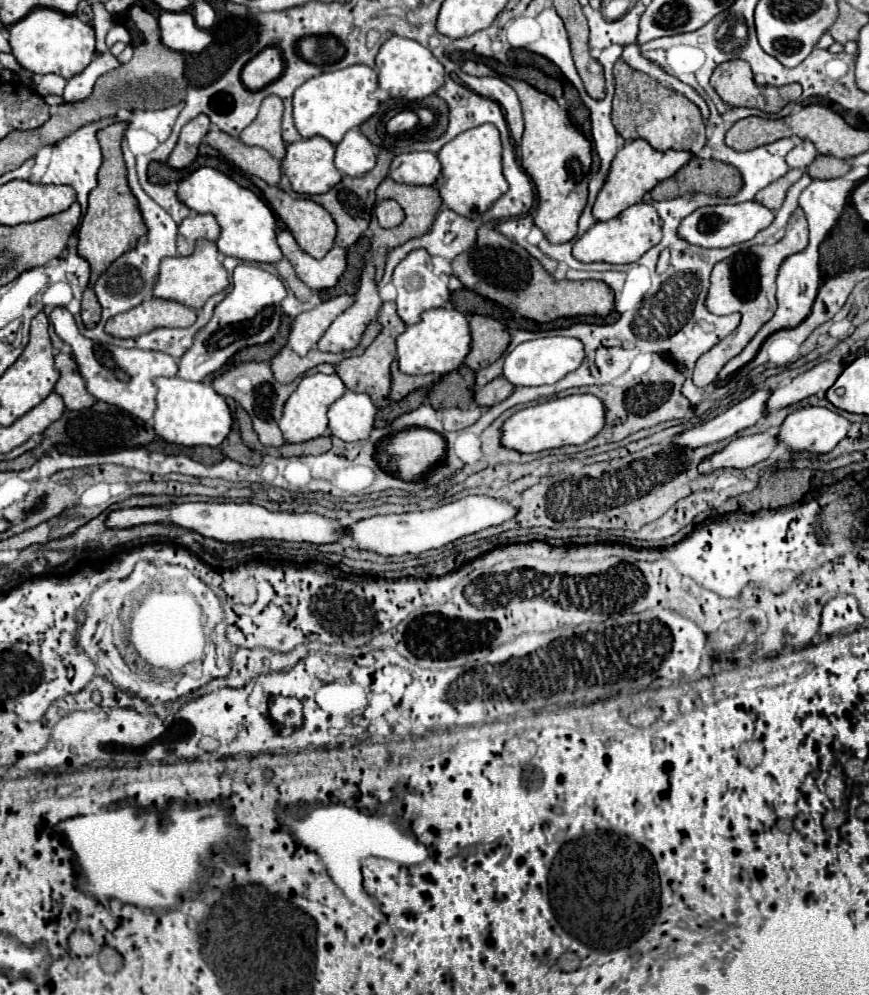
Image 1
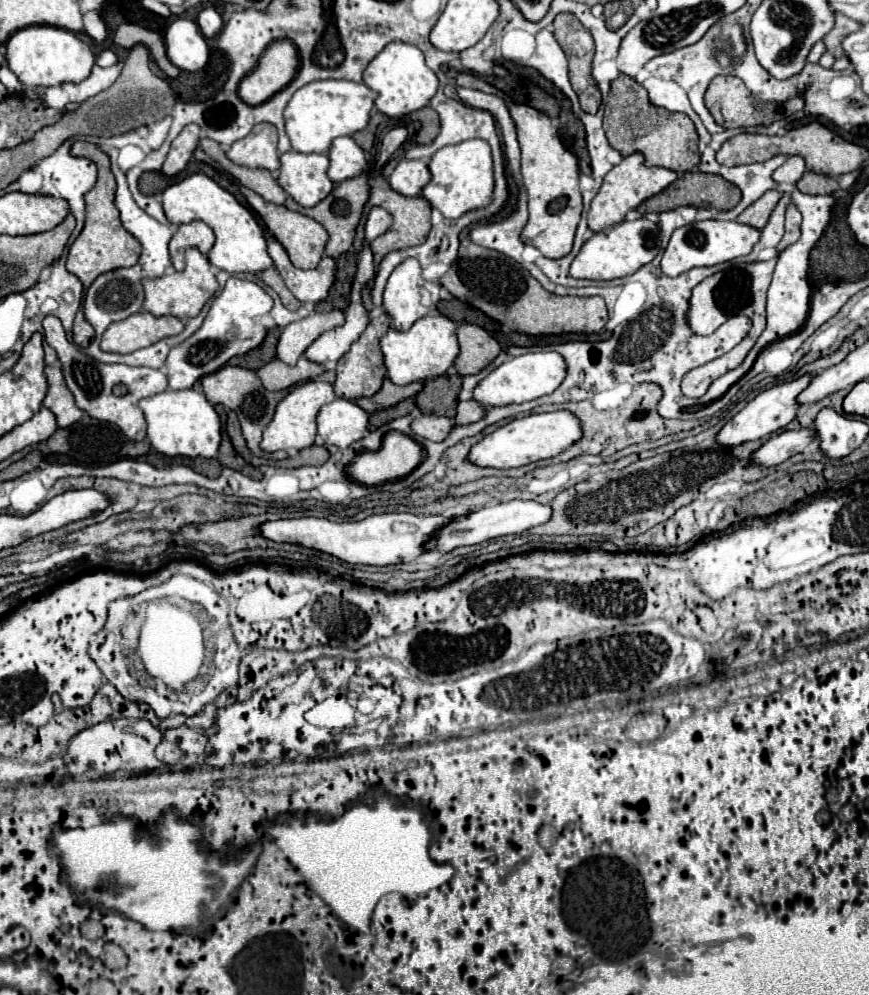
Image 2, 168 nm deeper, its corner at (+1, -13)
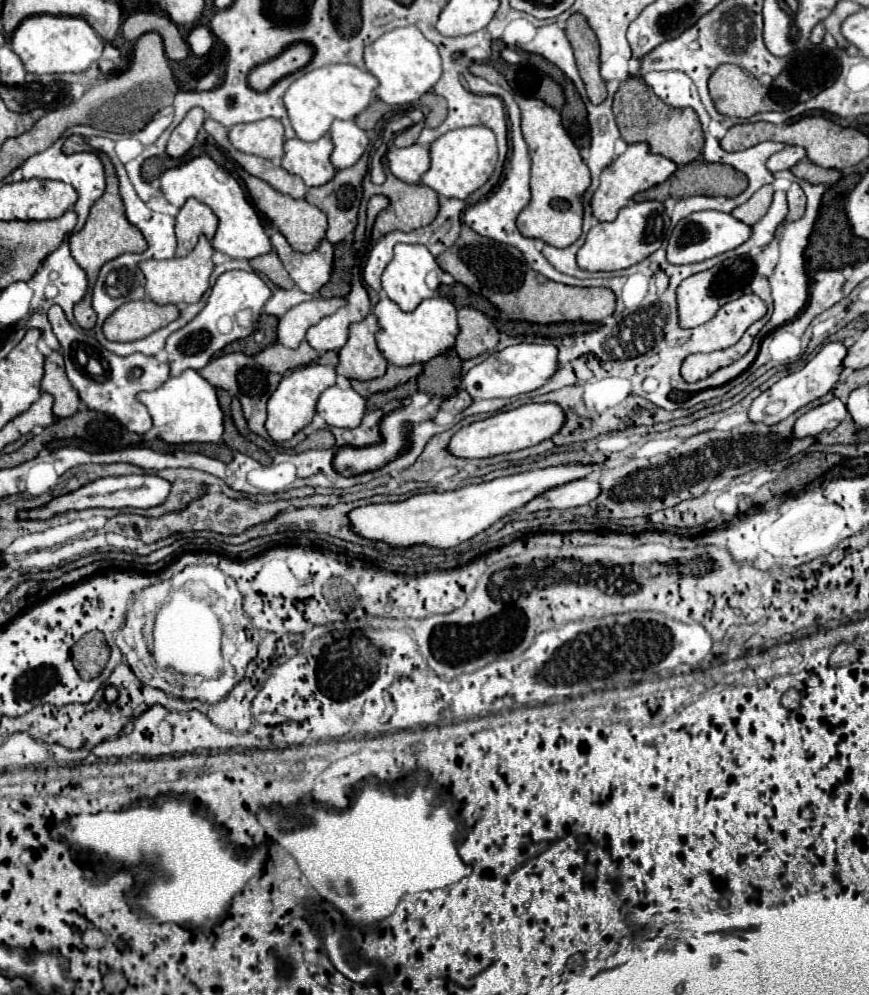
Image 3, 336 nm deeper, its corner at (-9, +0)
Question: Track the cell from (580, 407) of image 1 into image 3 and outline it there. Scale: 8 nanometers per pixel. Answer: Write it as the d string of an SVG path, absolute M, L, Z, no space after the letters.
M557 403L521 405L517 409L503 411L503 413L491 415L483 421L461 427L449 441L449 451L457 457L467 457L467 459L481 459L481 457L493 457L493 455L501 455L501 453L513 453L513 451L521 451L521 449L539 445L541 441L559 433L563 429L563 425L565 425L565 413L563 413L561 405L557 405Z

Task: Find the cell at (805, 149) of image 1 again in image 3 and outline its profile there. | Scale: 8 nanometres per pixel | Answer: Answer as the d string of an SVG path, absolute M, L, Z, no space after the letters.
M787 145L783 151L779 151L779 153L769 157L767 167L769 167L771 173L783 171L783 169L793 169L805 157L807 157L807 151L803 147L791 147L791 145Z

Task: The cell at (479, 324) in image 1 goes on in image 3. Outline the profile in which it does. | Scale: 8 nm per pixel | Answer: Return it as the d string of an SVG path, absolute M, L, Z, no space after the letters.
M471 307L459 309L459 329L461 333L457 337L455 351L463 361L493 351L501 335L485 313Z

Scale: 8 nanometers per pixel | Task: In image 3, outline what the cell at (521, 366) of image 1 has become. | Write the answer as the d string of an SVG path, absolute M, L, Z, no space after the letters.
M519 343L503 351L491 353L483 363L475 365L467 375L463 375L461 385L469 391L471 397L479 399L497 399L497 397L515 397L521 393L531 393L543 387L559 369L557 361L559 349L555 345L537 345L537 343Z

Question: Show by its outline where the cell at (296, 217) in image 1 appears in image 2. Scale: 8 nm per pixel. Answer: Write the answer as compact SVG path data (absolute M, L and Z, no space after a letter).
M241 188L241 192L243 192L243 196L247 198L247 202L249 202L249 206L261 216L261 220L265 222L265 226L269 228L269 232L277 238L277 242L285 248L285 252L289 254L289 260L293 262L293 266L297 266L297 268L315 268L317 264L319 264L319 260L321 260L321 256L323 256L323 252L325 252L325 244L327 244L327 232L325 232L325 228L319 224L319 222L315 222L313 218L309 218L309 216L305 216L305 214L299 214L299 212L291 212L291 210L287 210L285 206L277 206L277 204L271 204L271 202L267 202L267 200L263 200L257 192L251 192L251 190L247 190L247 188Z

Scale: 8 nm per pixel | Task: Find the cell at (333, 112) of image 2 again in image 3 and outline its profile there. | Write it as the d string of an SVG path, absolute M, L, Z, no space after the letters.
M329 65L313 69L301 79L293 81L283 101L297 137L303 141L317 141L319 137L329 133L333 121L355 119L359 113L363 113L375 99L377 87L377 77L369 75L369 71L365 69L359 69L355 65Z

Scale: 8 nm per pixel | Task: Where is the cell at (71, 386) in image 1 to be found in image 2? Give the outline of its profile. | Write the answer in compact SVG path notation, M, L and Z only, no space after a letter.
M47 366L45 378L47 378L47 396L43 398L43 406L55 414L59 428L69 428L83 416L83 412L77 408L75 398L69 392L59 368Z

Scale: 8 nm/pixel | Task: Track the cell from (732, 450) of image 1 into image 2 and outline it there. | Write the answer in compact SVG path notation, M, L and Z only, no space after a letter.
M801 428L801 430L783 430L777 436L769 438L755 454L753 460L759 466L779 466L781 462L785 462L787 458L791 458L793 454L803 452L813 440L817 440L815 436L815 428Z

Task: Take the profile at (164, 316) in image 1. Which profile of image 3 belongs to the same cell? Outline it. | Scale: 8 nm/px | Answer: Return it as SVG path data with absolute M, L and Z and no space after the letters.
M151 299L123 303L103 325L109 341L137 341L179 317L175 305L157 305Z

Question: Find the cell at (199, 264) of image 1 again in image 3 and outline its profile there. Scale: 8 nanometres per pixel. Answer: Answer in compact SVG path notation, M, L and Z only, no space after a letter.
M201 237L199 243L195 245L195 249L187 255L187 257L173 257L167 261L141 261L139 269L143 271L147 283L145 283L145 291L147 295L157 303L157 305L169 305L169 303L197 303L205 291L209 289L209 277L215 269L213 263L213 245L207 241L207 237Z

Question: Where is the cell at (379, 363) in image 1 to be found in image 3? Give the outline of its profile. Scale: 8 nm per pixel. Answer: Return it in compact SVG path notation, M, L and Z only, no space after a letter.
M369 313L363 321L349 327L349 339L339 349L337 373L347 379L371 381L387 371L387 359L381 355L377 341L377 315Z

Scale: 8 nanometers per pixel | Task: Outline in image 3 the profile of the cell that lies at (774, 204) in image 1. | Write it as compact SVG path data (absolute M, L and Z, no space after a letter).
M773 185L761 187L749 201L745 201L741 207L733 209L731 215L737 217L739 221L747 223L747 225L755 225L765 215L765 211L769 209L769 205L773 201L773 191L775 191Z

